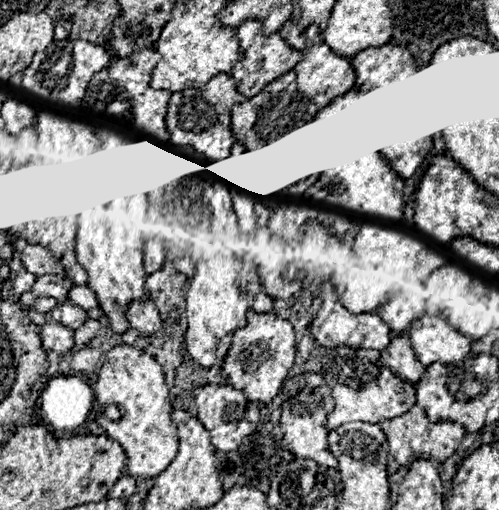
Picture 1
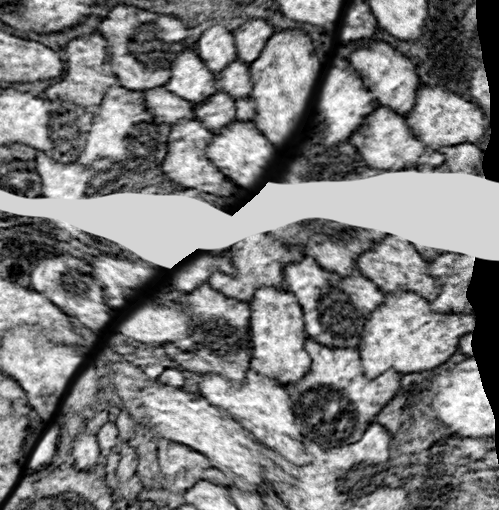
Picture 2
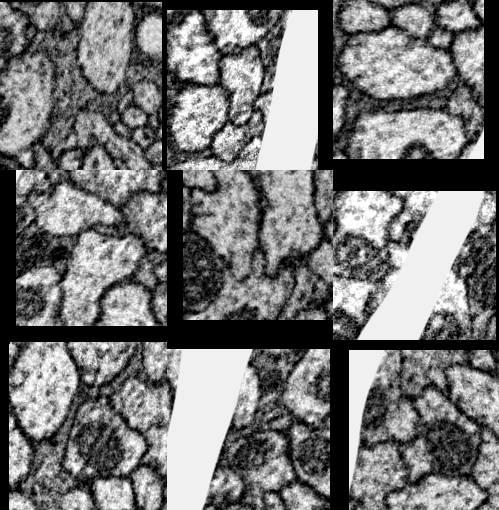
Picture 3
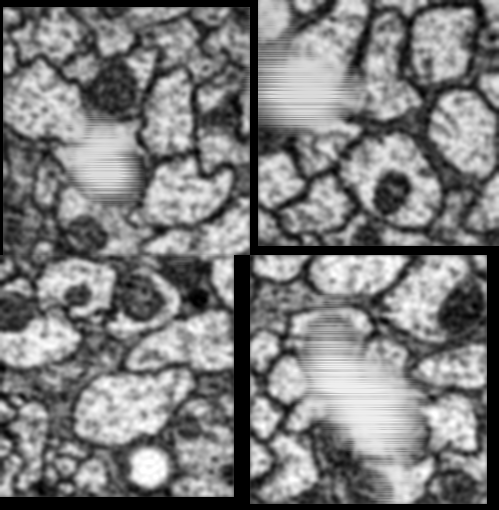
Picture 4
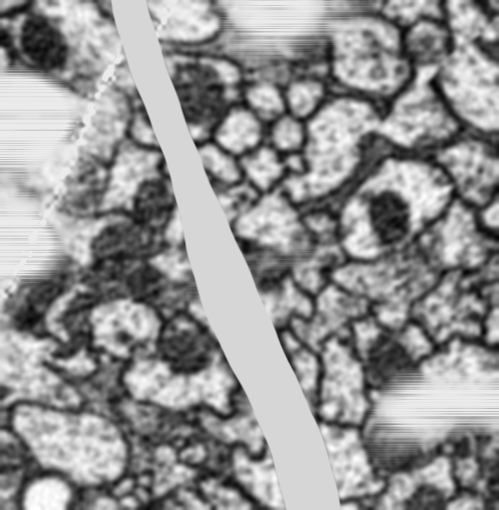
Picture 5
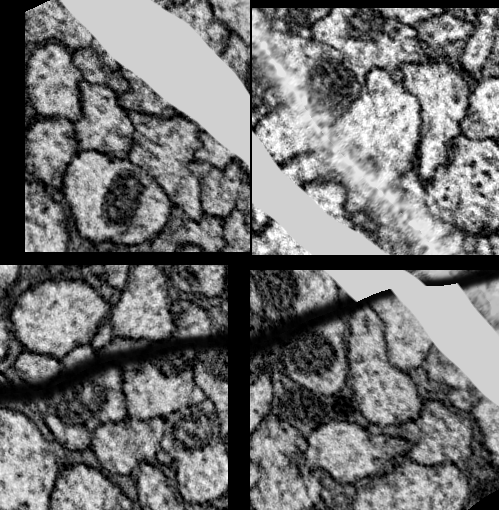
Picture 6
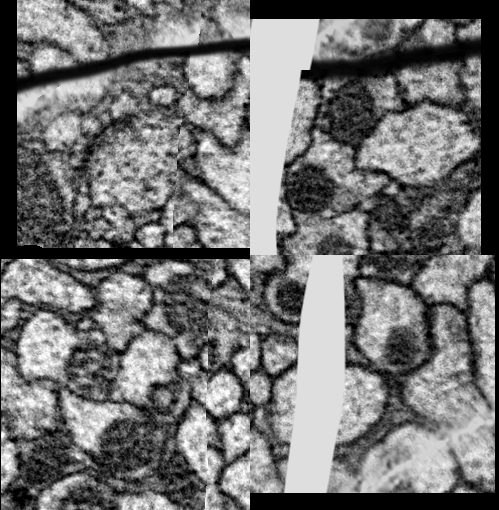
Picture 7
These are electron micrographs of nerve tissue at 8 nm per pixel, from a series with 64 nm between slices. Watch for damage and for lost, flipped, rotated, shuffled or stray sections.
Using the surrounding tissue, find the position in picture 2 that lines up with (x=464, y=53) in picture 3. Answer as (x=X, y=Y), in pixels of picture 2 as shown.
(x=254, y=139)

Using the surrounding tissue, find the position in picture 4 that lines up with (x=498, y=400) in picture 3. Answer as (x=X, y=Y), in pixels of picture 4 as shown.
(x=174, y=121)

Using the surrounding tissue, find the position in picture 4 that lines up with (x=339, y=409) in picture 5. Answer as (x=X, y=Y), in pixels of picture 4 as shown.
(x=172, y=142)

